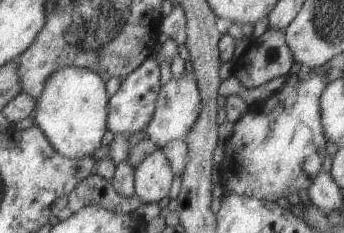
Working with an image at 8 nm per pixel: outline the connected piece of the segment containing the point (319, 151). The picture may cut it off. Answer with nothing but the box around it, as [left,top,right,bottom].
[219,68,327,202]

